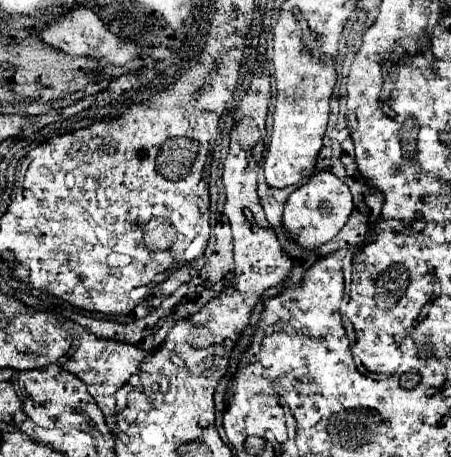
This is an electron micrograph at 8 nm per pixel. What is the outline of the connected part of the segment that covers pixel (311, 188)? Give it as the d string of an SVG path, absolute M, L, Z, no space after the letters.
M317 172L307 180L307 184L291 192L283 210L281 226L285 234L291 240L295 240L303 250L315 252L319 246L329 242L345 226L351 210L353 210L353 200L349 188L331 172Z

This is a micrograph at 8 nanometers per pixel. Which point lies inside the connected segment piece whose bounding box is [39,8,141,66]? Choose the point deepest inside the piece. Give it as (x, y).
(80, 32)

